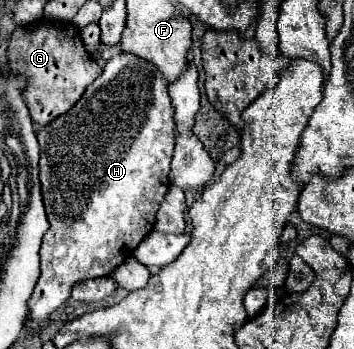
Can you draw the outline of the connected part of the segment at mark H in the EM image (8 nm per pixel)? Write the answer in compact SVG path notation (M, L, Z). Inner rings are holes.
M122 52L106 62L102 74L66 114L42 126L36 136L40 142L40 184L50 228L42 238L42 274L30 298L30 332L46 324L48 314L64 304L72 284L112 274L118 264L132 256L140 240L152 232L158 206L170 184L168 172L174 150L174 108L166 80L150 62Z

